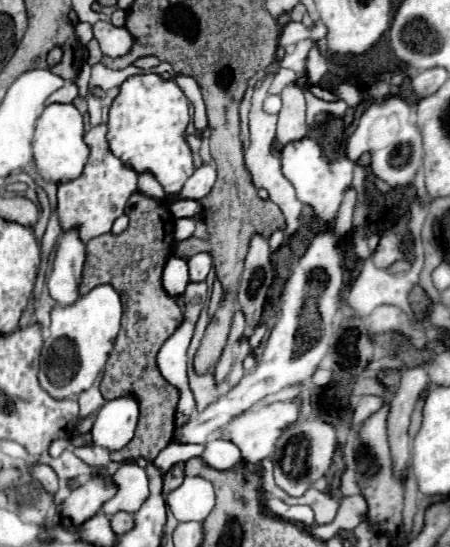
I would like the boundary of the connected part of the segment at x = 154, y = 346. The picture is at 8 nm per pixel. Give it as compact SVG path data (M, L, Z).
M137 191L127 201L125 213L129 217L129 227L121 235L105 233L89 241L81 281L81 291L87 291L87 285L103 283L115 287L123 303L121 331L105 365L101 395L105 397L105 401L119 399L123 395L135 395L141 417L131 443L125 449L111 453L111 459L119 463L139 457L153 461L157 453L165 449L173 439L179 389L159 375L155 357L161 345L177 331L179 323L183 323L181 307L161 287L163 257L167 257L167 249L171 249L175 229L175 219L169 207L163 201Z

